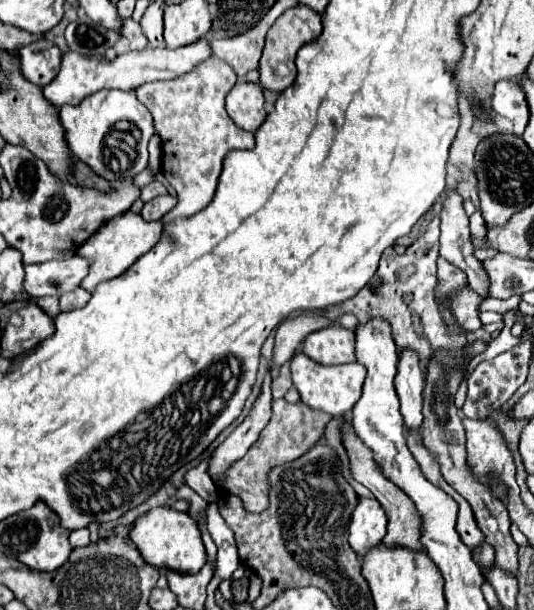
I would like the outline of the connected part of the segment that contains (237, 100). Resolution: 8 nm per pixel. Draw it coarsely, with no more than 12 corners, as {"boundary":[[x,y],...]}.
{"boundary":[[241,79],[227,95],[227,113],[255,133],[267,117],[263,89]]}

